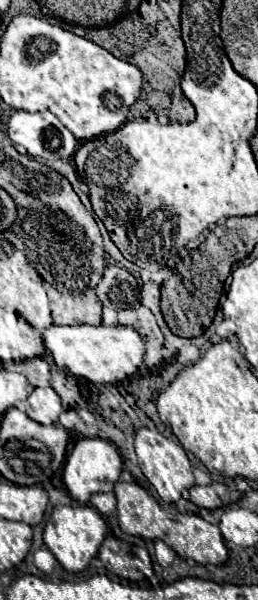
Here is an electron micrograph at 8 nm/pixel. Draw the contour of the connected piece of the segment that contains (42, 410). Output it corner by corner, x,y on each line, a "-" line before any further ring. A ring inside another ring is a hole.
36,388
28,396
24,404
24,412
40,424
56,424
62,412
62,404
52,388

